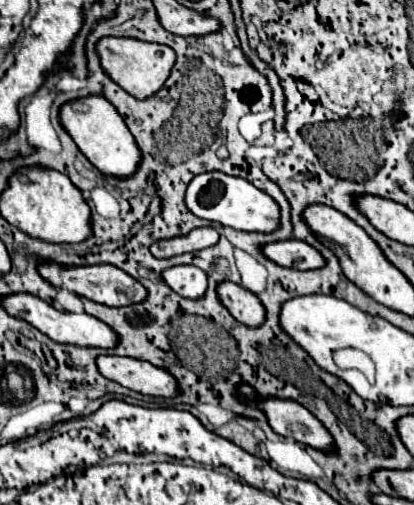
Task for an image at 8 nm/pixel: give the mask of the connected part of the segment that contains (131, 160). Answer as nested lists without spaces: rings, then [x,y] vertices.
[[[85,96],[71,102],[65,102],[59,110],[59,120],[65,132],[73,138],[73,142],[79,146],[79,150],[85,154],[85,158],[103,174],[127,178],[141,160],[141,154],[137,150],[137,144],[133,142],[133,136],[129,128],[125,126],[121,114],[117,108],[105,98],[105,96]]]

